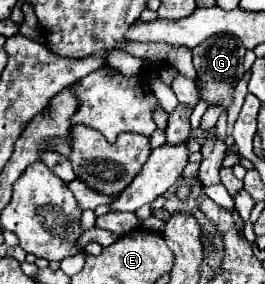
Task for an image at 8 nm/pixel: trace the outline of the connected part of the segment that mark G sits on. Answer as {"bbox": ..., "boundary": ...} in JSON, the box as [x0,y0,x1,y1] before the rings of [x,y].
{"bbox":[193,35,245,109],"boundary":[[[215,35],[193,49],[193,65],[197,69],[201,95],[203,95],[203,101],[207,103],[207,107],[229,109],[229,105],[233,103],[235,85],[245,75],[243,57],[245,57],[243,43],[239,43],[239,39],[235,39],[231,35]]]}

